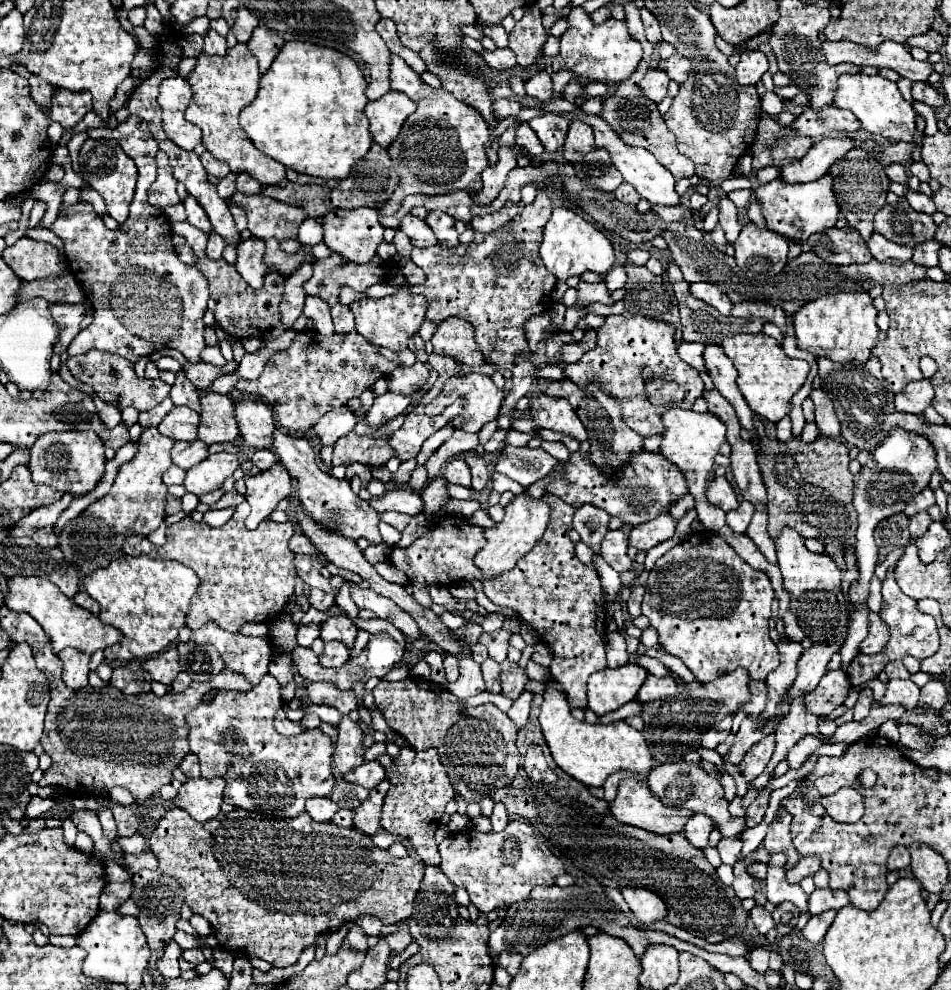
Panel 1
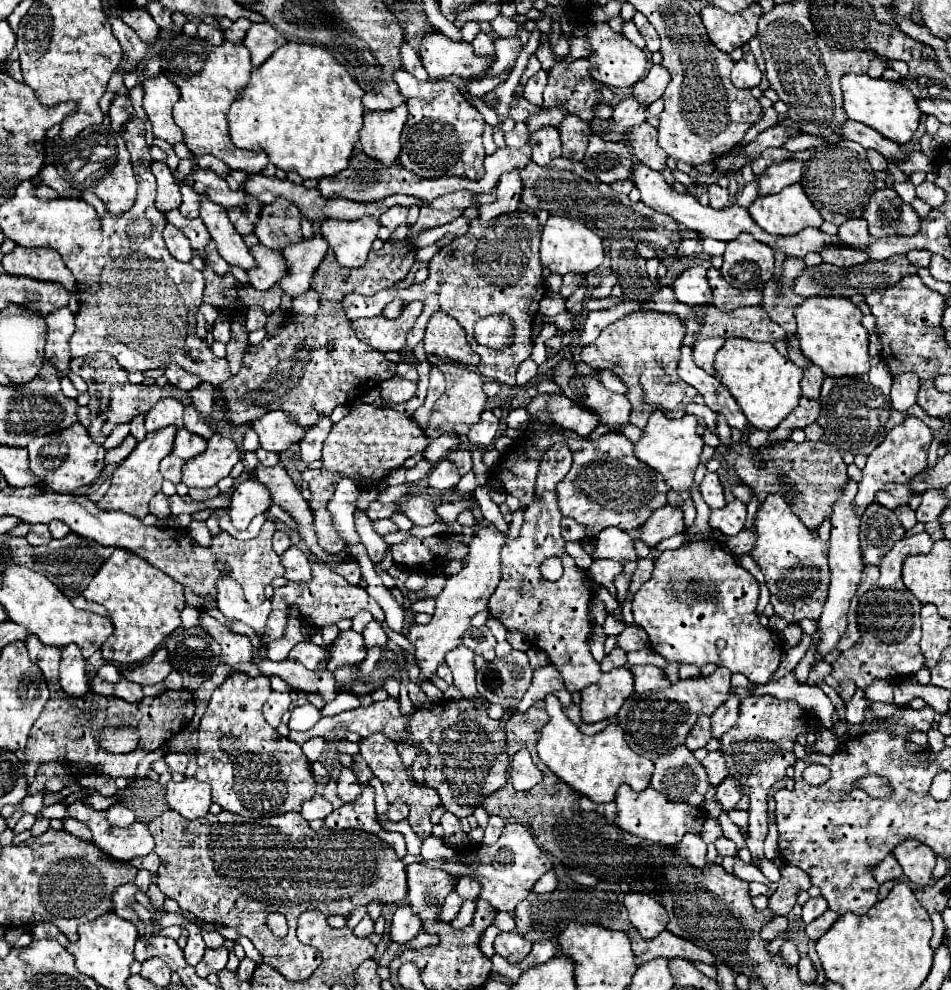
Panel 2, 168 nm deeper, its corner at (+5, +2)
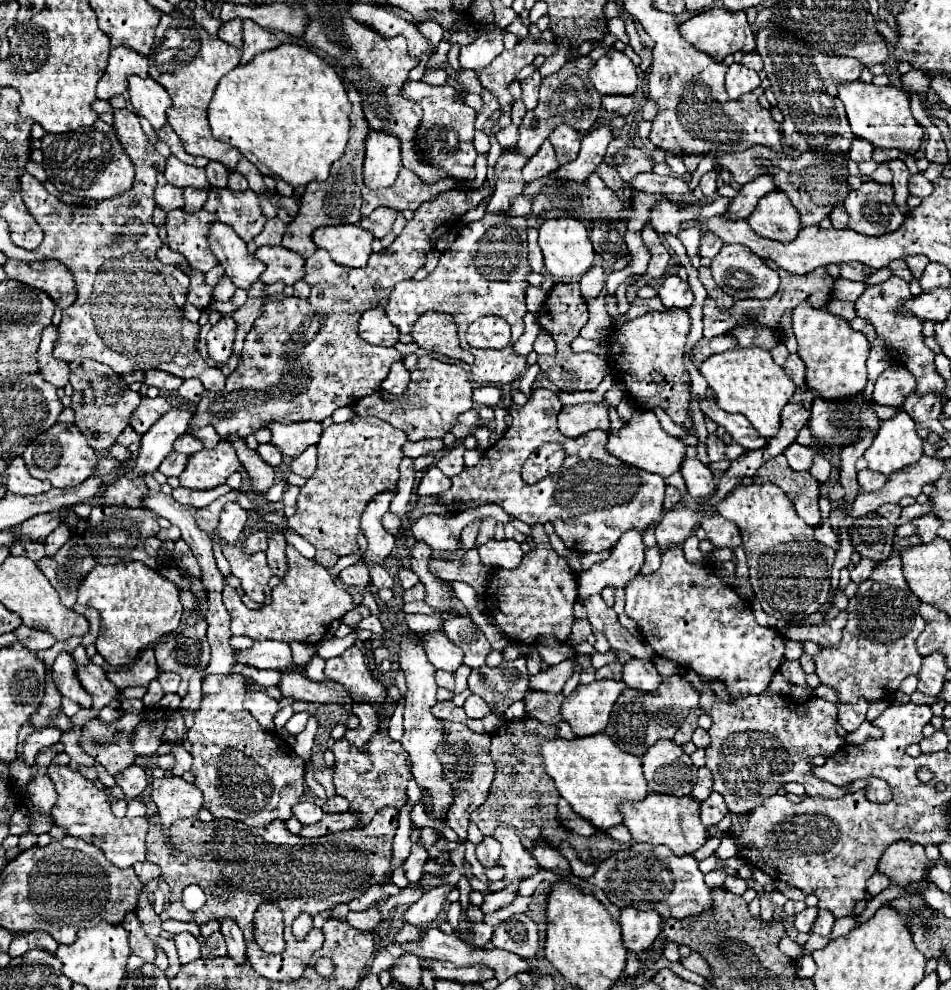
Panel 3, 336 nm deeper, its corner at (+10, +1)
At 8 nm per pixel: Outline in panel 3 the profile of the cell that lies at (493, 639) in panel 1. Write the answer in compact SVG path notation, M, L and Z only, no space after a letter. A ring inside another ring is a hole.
M458 616L458 618L446 620L444 632L450 642L454 642L456 646L462 648L464 666L468 666L472 670L484 666L484 660L492 648L488 644L484 632L468 616Z

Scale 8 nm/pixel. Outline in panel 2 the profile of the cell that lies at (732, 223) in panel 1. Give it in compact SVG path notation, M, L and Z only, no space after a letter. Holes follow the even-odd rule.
M713 183L713 185L709 187L709 201L711 201L711 205L713 205L715 209L729 207L729 199L731 199L729 191L723 189L723 187L719 187L717 183Z

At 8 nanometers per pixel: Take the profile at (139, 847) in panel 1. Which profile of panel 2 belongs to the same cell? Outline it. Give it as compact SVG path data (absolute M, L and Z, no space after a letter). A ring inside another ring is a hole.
M75 801L69 805L69 815L85 823L93 833L95 845L117 861L131 861L135 857L151 853L155 847L147 825L139 821L135 821L127 829L111 827L103 813L89 809L81 801Z

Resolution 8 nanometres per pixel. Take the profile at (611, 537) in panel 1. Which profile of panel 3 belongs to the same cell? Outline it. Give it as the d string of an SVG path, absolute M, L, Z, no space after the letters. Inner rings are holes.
M636 530L626 532L612 548L608 560L594 564L586 572L580 572L578 596L586 598L592 594L600 594L602 588L606 586L624 588L640 572L642 564L644 564L642 534Z

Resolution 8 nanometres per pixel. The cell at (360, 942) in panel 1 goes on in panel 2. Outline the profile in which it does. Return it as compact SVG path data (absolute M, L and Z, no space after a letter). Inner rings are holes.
M365 915L365 917L359 921L359 925L353 929L353 933L355 933L357 937L369 937L369 935L373 933L373 921L369 919L369 915Z

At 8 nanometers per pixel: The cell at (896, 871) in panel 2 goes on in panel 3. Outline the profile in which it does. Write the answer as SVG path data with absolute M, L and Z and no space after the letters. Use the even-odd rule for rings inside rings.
M876 872L872 878L868 878L868 882L866 882L866 892L868 892L870 896L876 896L876 894L880 894L884 888L888 888L888 886L890 886L890 880L884 878L884 874Z

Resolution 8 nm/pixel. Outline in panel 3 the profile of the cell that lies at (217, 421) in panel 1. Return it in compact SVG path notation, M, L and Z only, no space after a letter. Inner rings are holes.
M188 378L188 380L184 380L182 386L178 388L178 394L182 394L182 398L184 398L186 402L194 404L194 406L200 402L202 392L204 392L204 386L202 386L202 382L196 380L196 378Z

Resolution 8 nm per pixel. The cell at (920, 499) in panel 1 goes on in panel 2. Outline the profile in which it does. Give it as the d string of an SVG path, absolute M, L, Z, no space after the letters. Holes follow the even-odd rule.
M887 485L887 489L881 493L877 493L877 501L881 505L885 505L887 509L897 509L901 505L907 505L909 499L913 497L911 489L907 485Z

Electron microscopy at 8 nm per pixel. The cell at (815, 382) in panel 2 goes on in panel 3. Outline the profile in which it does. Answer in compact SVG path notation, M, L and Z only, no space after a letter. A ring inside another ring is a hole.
M790 354L788 356L788 360L784 362L784 372L798 384L798 388L802 388L802 390L808 390L808 386L806 386L806 382L804 382L804 372L806 372L806 366L804 366L804 362L800 360L800 356L798 354Z

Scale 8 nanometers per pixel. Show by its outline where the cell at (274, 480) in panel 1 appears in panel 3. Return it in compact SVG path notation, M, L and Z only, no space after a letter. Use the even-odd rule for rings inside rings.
M228 502L224 504L222 512L220 512L220 522L218 522L218 530L216 530L216 538L224 544L234 544L238 542L244 526L248 520L248 512L240 508L238 502Z

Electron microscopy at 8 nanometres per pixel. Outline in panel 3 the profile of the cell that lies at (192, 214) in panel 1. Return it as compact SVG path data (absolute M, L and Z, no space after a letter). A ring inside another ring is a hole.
M184 188L184 200L186 200L184 210L190 212L190 214L198 212L202 208L202 204L206 202L206 196L208 196L206 188L202 188L202 190L198 190L198 188Z

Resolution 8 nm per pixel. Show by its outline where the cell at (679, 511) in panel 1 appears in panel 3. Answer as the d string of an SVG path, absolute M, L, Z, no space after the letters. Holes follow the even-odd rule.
M668 486L668 488L666 488L666 498L664 498L664 510L674 508L674 506L676 506L680 500L682 500L682 494L678 492L678 488Z

